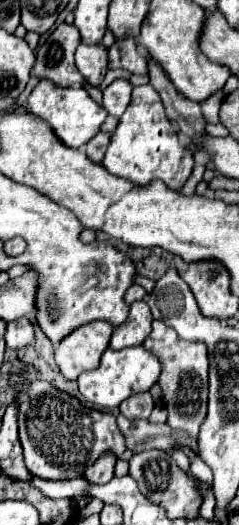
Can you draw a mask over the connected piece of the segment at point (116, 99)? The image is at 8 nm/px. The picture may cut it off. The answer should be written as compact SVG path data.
M115 79L115 83L103 89L103 107L107 109L107 113L119 119L131 101L131 91L133 85L127 79Z

